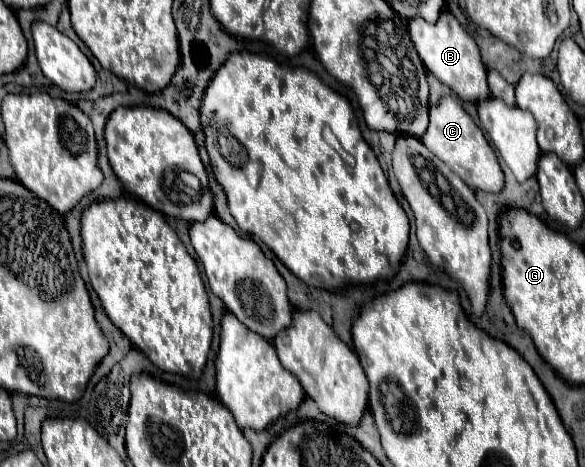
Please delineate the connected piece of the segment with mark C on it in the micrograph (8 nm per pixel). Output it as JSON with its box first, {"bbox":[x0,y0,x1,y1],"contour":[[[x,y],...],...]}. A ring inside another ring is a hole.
{"bbox":[422,96,504,192],"contour":[[[444,96],[438,106],[430,108],[430,126],[422,136],[422,144],[436,154],[442,162],[446,162],[472,190],[484,192],[500,192],[504,188],[504,174],[500,170],[498,158],[484,138],[482,130],[468,116],[468,112],[456,102],[452,96]]]}

